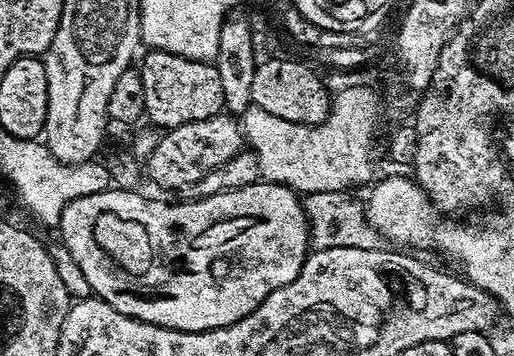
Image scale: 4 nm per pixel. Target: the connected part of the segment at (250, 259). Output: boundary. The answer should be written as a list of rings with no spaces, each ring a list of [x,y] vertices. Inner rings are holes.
[[[259,179],[255,185],[228,189],[220,195],[212,195],[211,197],[185,199],[186,201],[178,201],[175,205],[170,201],[153,201],[152,198],[141,197],[140,194],[141,192],[138,191],[111,187],[100,191],[99,194],[84,195],[83,198],[77,198],[62,207],[62,213],[56,226],[57,232],[62,232],[60,244],[70,252],[72,259],[76,259],[84,279],[88,279],[91,294],[99,297],[101,301],[107,301],[116,311],[134,317],[138,321],[147,321],[153,325],[179,329],[189,333],[223,329],[244,319],[252,311],[256,311],[256,307],[260,307],[260,303],[264,303],[264,299],[268,299],[268,295],[272,295],[272,291],[292,283],[292,279],[296,279],[296,275],[300,275],[302,264],[306,262],[308,250],[311,248],[306,213],[299,194],[286,185],[277,185],[271,181]]]

